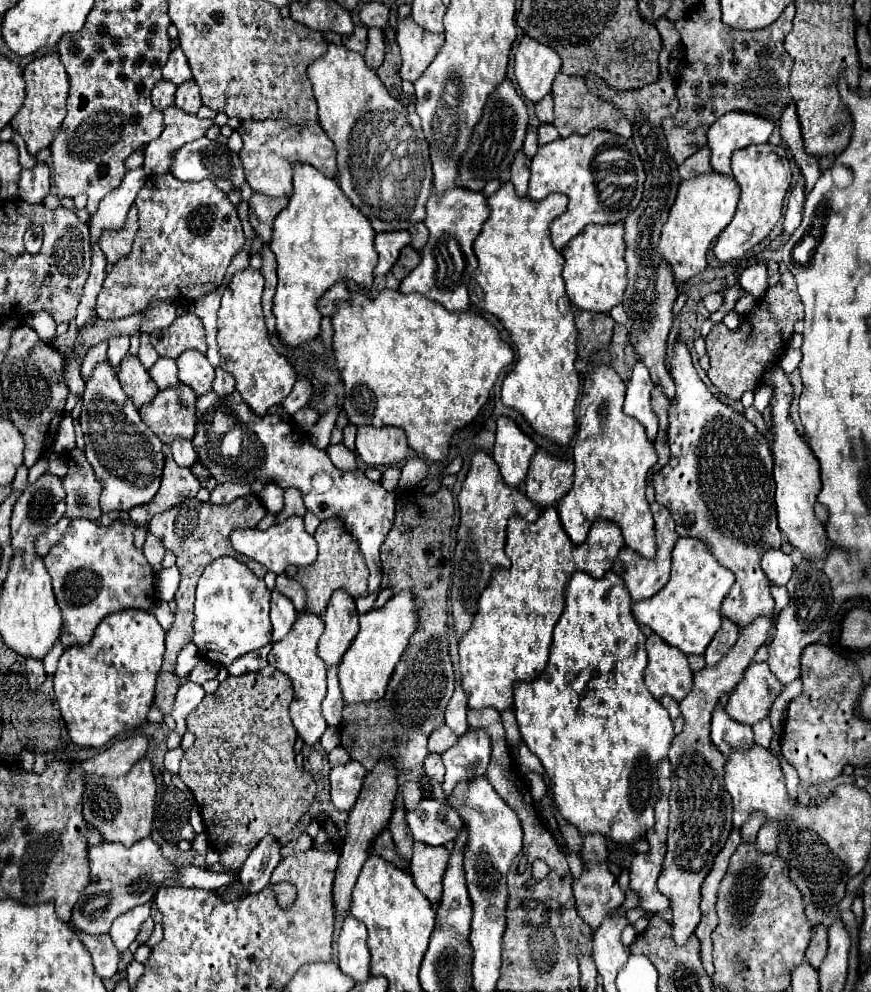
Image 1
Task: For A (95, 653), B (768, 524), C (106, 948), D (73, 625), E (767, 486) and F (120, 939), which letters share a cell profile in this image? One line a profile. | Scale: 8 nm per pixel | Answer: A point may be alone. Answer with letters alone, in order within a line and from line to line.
A
B E
C
D
F

